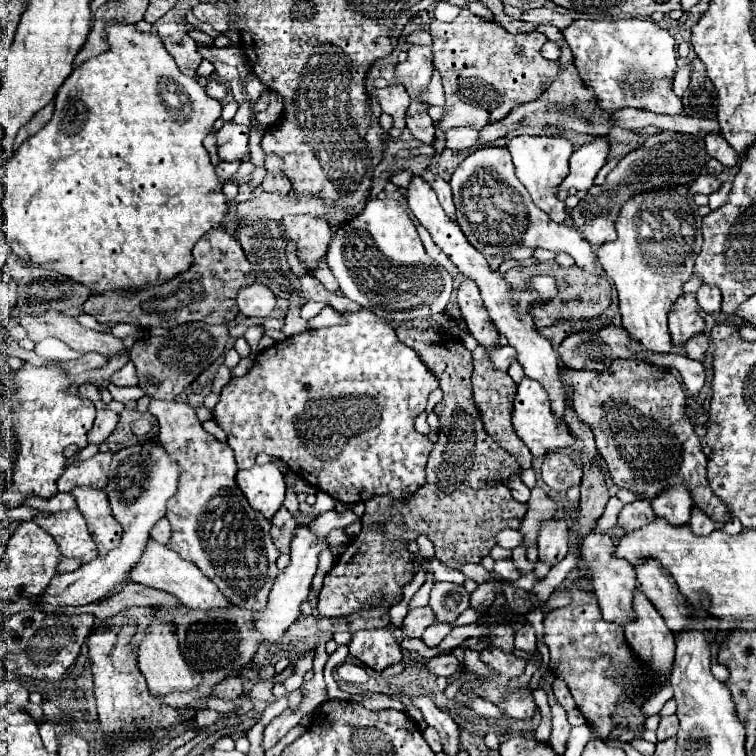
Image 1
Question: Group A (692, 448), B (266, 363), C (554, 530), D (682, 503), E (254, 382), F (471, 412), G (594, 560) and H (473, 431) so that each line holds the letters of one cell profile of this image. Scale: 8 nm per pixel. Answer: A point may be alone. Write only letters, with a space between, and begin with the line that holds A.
A
B E
C
D
F H
G

